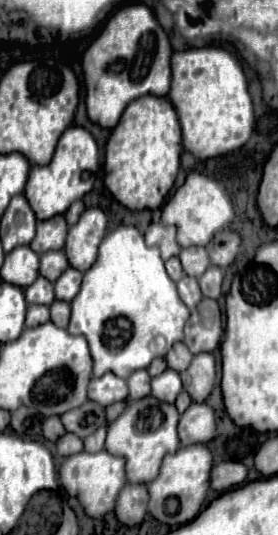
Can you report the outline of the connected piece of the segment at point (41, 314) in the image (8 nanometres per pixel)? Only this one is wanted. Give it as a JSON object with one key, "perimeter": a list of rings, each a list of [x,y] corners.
{"perimeter":[[[29,305],[27,307],[27,319],[25,319],[27,327],[35,327],[35,325],[41,325],[47,321],[49,321],[49,307],[47,305]]]}

